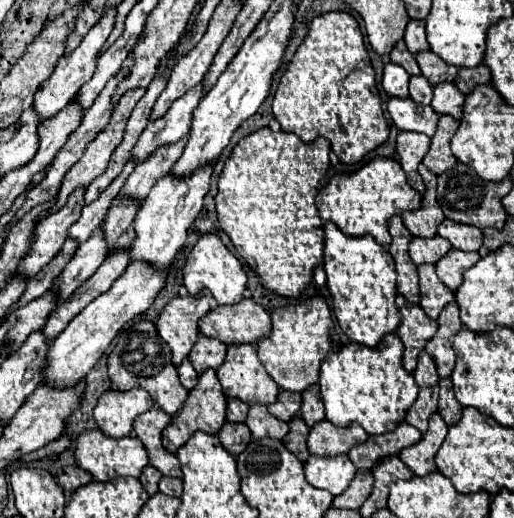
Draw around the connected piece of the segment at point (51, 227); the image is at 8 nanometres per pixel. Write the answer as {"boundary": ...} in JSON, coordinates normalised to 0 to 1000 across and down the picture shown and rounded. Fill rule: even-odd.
{"boundary":[[[160,361],[144,365],[144,373],[132,376],[132,388],[121,403],[86,419],[70,434],[62,481],[58,481],[54,496],[47,496],[47,504],[39,508],[35,531],[62,535],[66,527],[74,527],[86,512],[93,512],[105,500],[105,492],[121,481],[125,465],[132,461],[136,434],[156,423],[160,400],[167,396],[163,373],[167,373],[167,365],[160,365]]]}

